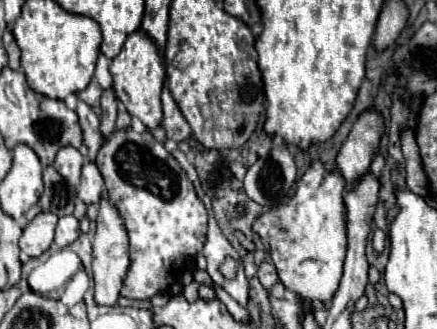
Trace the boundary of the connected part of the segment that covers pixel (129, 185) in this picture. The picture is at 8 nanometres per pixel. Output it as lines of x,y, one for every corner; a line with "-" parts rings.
125,128
111,134
95,164
105,178
107,198
123,218
129,238
131,264
123,278
121,296
151,300
155,294
167,292
201,252
207,234
207,210
183,168
147,130
139,134

